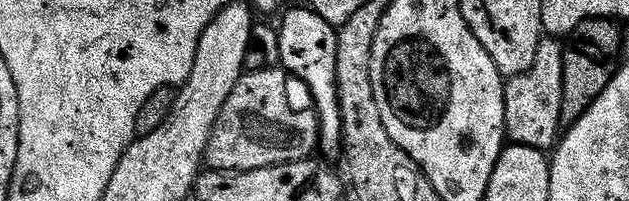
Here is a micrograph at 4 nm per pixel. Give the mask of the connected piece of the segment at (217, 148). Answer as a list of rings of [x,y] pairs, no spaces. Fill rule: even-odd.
[[[275,66],[272,72],[248,71],[237,86],[233,86],[233,94],[229,94],[229,102],[225,102],[211,131],[205,164],[210,170],[261,170],[265,166],[314,157],[318,148],[319,115],[315,112],[310,90],[302,80],[292,78],[282,67]]]

